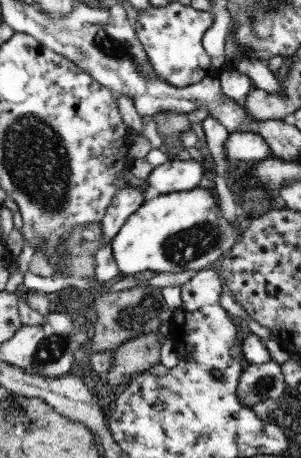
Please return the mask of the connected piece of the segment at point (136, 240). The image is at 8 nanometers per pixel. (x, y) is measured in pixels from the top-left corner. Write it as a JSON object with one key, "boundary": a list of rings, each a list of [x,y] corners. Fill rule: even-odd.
{"boundary":[[[196,187],[189,191],[154,193],[120,227],[111,241],[112,255],[124,276],[150,273],[181,273],[214,267],[240,240],[247,219],[229,223],[222,217],[214,192]]]}

